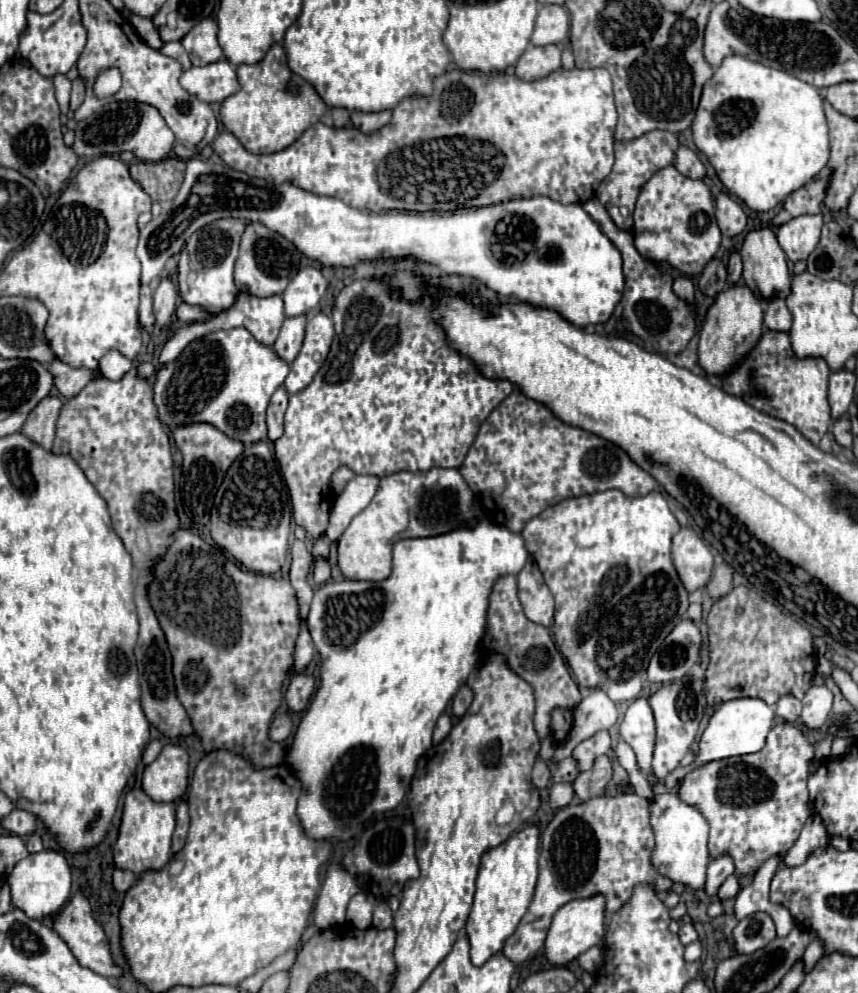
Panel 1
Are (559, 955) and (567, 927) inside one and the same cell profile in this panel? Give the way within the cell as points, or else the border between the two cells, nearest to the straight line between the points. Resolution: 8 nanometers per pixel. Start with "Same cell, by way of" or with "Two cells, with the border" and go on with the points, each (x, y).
Same cell, by way of (553, 937)

